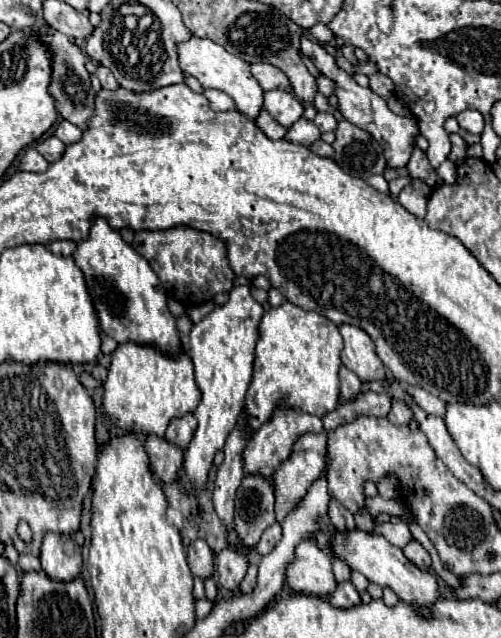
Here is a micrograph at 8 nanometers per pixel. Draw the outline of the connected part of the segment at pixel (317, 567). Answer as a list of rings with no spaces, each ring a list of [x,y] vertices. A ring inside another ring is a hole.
[[[303,540],[295,550],[295,562],[287,568],[287,584],[297,594],[329,596],[337,580],[331,570],[331,558],[319,550],[315,540]]]

